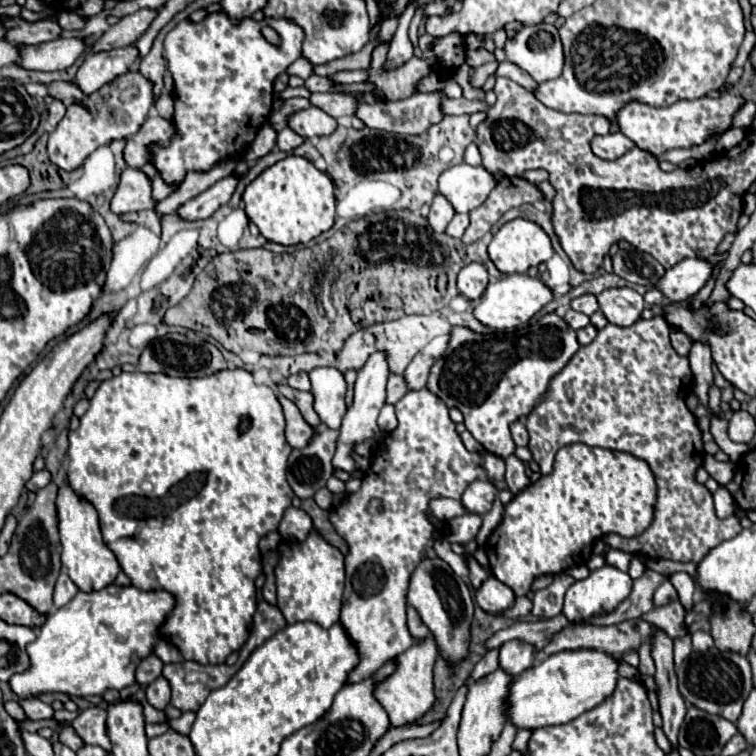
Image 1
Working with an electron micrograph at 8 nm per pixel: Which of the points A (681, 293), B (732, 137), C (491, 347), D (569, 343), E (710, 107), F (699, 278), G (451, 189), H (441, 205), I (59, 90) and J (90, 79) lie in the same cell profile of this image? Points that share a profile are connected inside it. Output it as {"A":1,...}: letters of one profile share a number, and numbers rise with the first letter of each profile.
{"A":1,"B":2,"C":3,"D":3,"E":4,"F":1,"G":5,"H":6,"I":7,"J":8}

